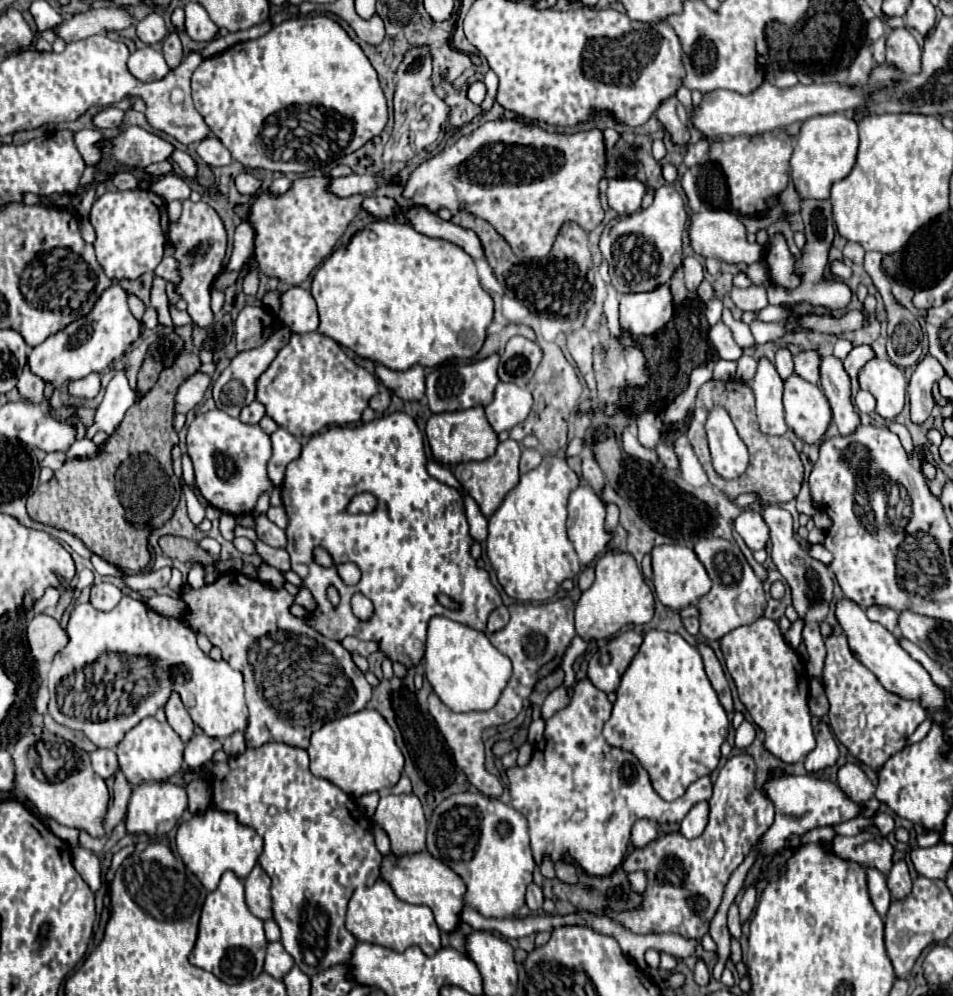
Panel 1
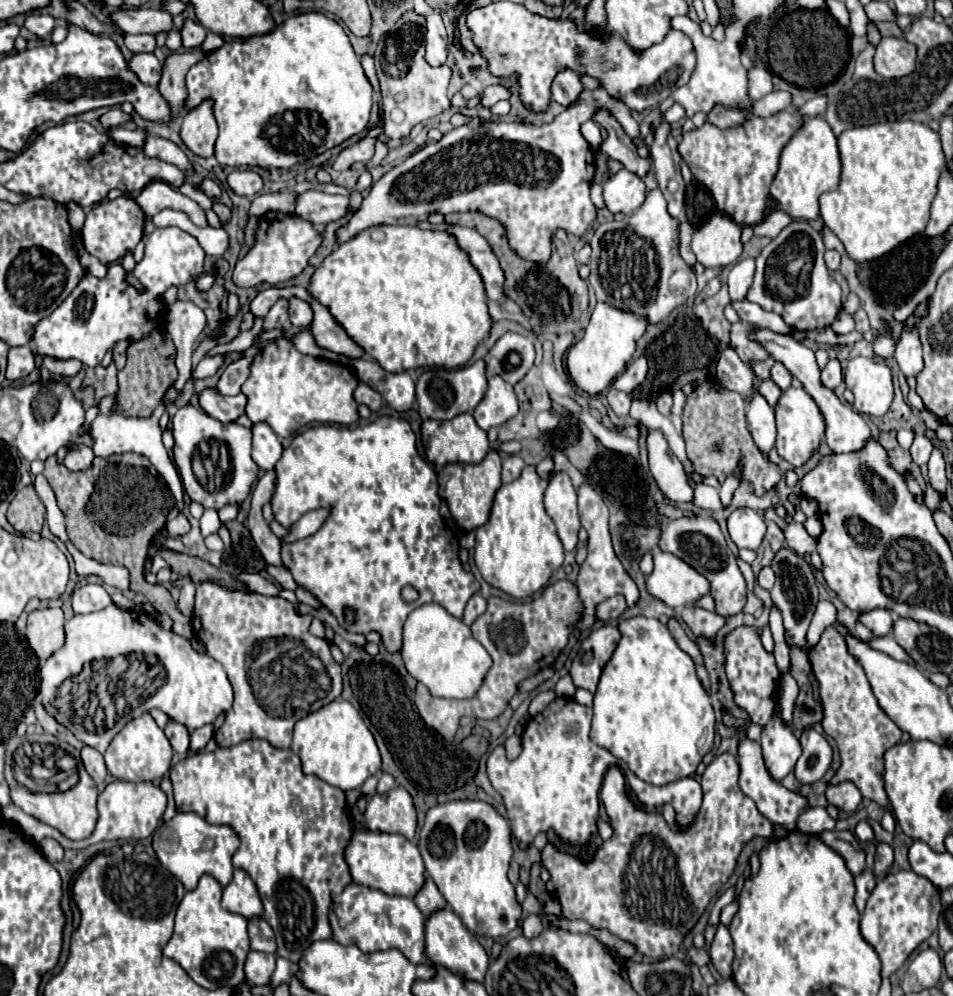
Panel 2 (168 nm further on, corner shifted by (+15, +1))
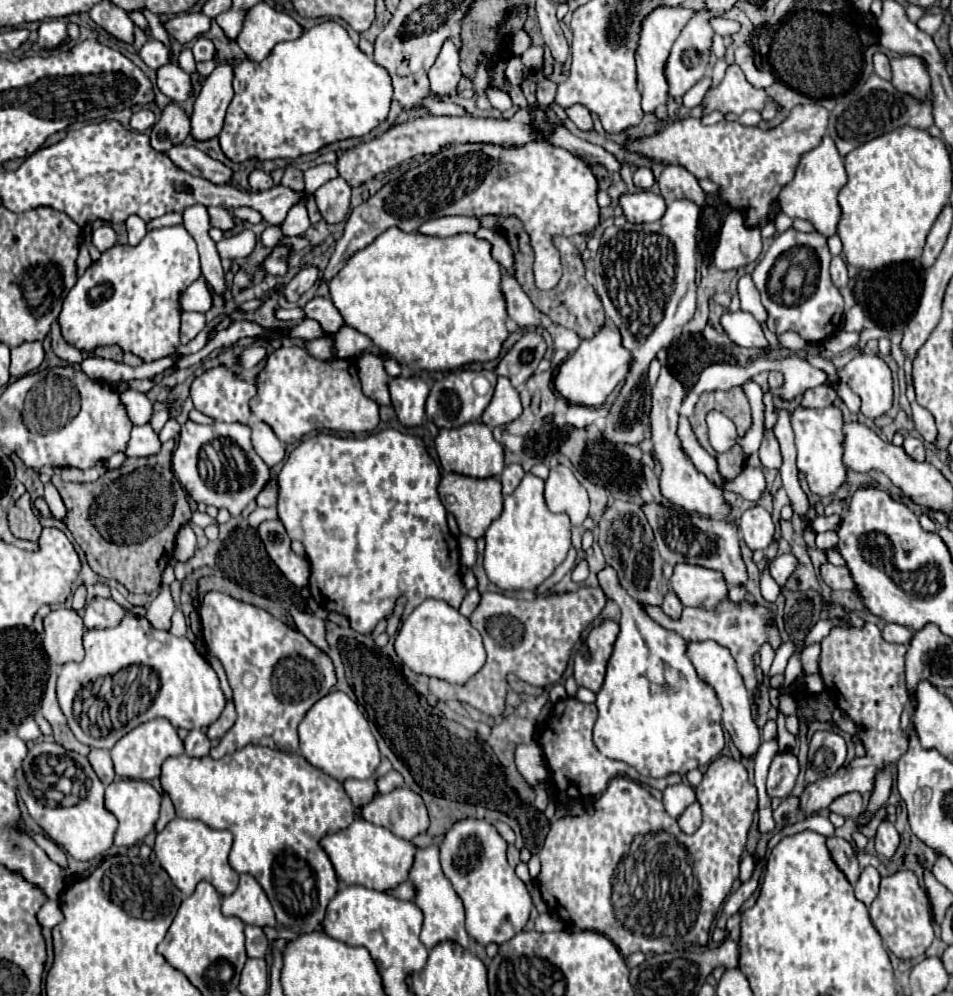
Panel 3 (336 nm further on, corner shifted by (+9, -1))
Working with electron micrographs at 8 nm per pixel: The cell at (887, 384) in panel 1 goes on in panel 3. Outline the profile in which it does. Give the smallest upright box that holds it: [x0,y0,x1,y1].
[842,355,892,419]

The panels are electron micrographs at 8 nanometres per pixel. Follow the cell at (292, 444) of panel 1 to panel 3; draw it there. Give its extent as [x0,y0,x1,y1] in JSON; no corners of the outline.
[250,419,286,467]

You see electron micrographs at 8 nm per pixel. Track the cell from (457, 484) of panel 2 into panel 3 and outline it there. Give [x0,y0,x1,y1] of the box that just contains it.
[438,473,502,539]

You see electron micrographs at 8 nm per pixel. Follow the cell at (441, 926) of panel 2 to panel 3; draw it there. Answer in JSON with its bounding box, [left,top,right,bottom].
[408,845,470,949]

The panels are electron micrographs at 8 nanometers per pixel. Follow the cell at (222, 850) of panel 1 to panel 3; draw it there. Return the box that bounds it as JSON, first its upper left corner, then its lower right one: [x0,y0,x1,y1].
[154,819,238,897]

